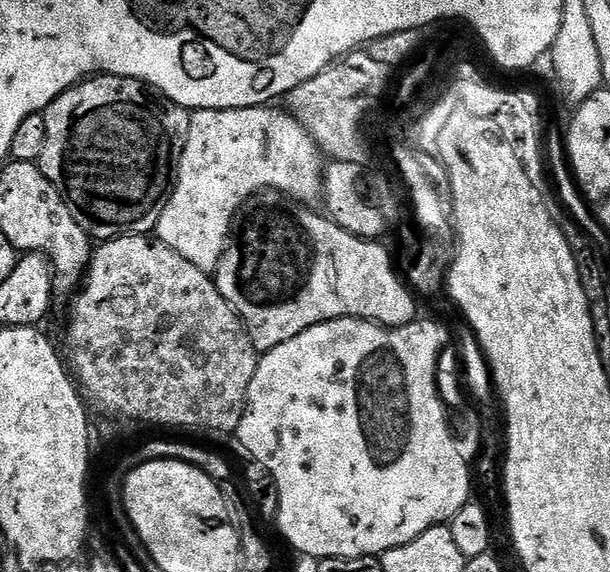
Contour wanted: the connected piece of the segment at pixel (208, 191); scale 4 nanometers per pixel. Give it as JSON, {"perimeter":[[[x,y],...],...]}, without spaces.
{"perimeter":[[[280,107],[258,109],[197,109],[192,113],[190,135],[186,135],[186,147],[178,167],[178,175],[172,186],[172,195],[158,219],[154,233],[182,259],[190,259],[194,267],[214,271],[220,265],[224,249],[233,232],[236,214],[256,194],[265,191],[284,193],[293,201],[315,203],[324,192],[326,158],[315,139]]]}

